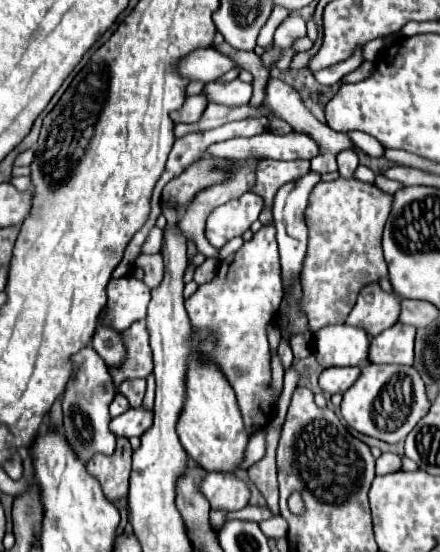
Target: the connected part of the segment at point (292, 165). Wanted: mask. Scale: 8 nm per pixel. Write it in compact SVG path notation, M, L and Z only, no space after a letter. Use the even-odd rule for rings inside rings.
M262 159L256 167L254 193L264 199L262 225L272 225L272 201L274 193L288 181L296 181L302 173L310 171L310 161L274 161Z

